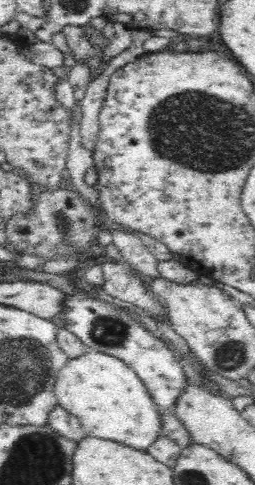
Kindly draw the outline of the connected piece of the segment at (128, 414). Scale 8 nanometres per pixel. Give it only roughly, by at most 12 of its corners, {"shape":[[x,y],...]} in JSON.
{"shape":[[106,352],[51,380],[85,436],[149,448],[163,417],[143,380]]}

